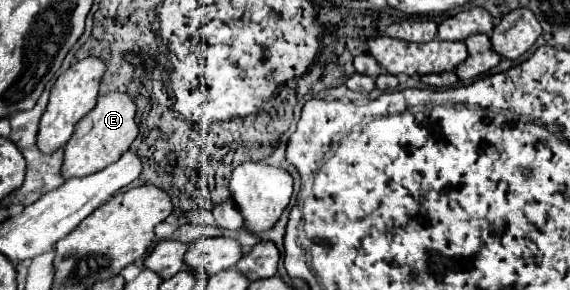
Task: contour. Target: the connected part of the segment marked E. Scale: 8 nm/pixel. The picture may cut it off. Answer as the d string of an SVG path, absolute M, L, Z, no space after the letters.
M110 91L106 95L100 95L96 107L78 121L72 139L64 147L66 151L62 165L64 177L66 179L82 177L118 161L120 155L132 145L132 141L138 135L138 125L134 121L134 115L136 115L136 105L130 95L120 91Z

